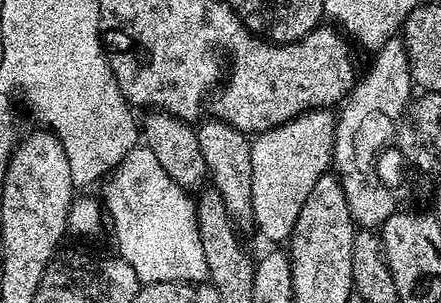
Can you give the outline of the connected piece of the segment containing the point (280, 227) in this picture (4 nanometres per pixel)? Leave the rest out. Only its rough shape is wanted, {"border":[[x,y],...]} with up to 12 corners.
{"border":[[294,116],[251,140],[254,227],[272,245],[328,175],[337,116]]}

